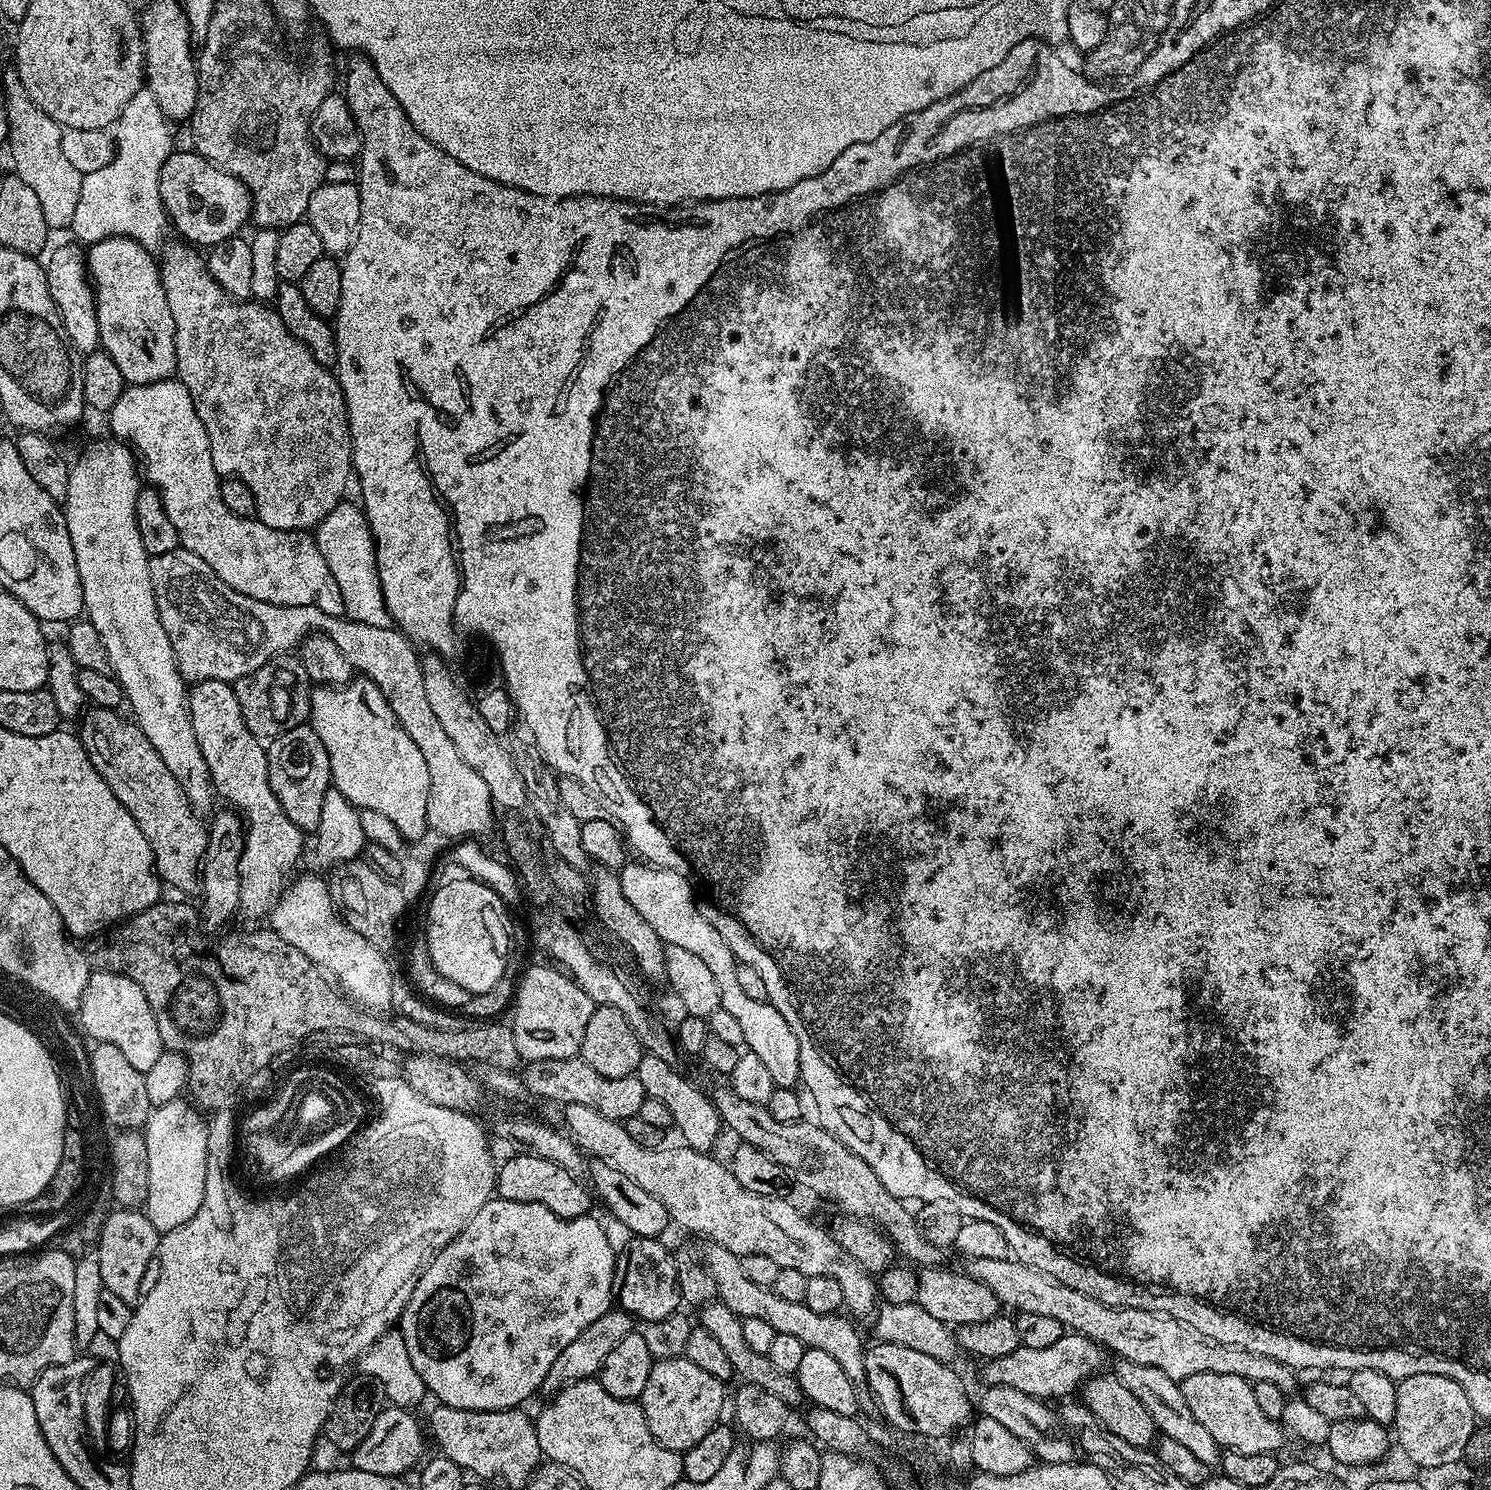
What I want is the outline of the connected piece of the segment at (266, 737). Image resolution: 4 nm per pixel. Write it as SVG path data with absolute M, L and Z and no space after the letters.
M299 655L275 656L270 662L258 666L258 670L238 678L234 687L238 706L242 706L242 718L246 718L246 726L261 742L271 741L286 730L294 730L309 723L314 685Z

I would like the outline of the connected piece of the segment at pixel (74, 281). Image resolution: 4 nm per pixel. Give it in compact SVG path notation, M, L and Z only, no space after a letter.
M79 243L64 244L61 248L51 249L52 257L46 260L46 271L48 273L48 289L50 298L54 298L54 306L62 318L64 335L69 344L81 354L95 352L100 348L100 335L98 334L98 314L96 313L96 293L93 281L88 274L88 257L85 249Z

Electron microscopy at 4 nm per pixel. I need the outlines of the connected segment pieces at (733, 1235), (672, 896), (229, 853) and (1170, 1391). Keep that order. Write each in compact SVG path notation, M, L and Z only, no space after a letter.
M577 1104L563 1105L564 1124L567 1135L571 1136L577 1148L585 1157L592 1160L601 1160L608 1166L614 1166L614 1170L626 1174L626 1178L634 1178L642 1190L647 1190L649 1194L654 1194L662 1206L666 1206L669 1221L680 1228L685 1228L688 1232L697 1232L700 1236L705 1236L705 1241L726 1246L735 1256L745 1256L746 1254L766 1254L774 1262L778 1262L780 1269L789 1268L798 1270L805 1276L829 1276L838 1281L838 1286L842 1286L842 1298L844 1308L853 1317L871 1317L878 1307L878 1284L869 1273L861 1268L860 1263L837 1243L833 1233L824 1228L819 1228L816 1224L811 1224L794 1205L791 1199L782 1196L763 1196L762 1194L750 1194L734 1178L731 1167L720 1160L715 1160L715 1155L707 1152L699 1152L687 1146L671 1148L647 1148L638 1146L630 1134L626 1134L623 1123L619 1120L611 1120L598 1110L590 1110L590 1106L578 1106Z
M629 862L619 869L618 875L622 882L622 894L626 894L634 910L638 910L638 914L642 914L642 918L654 926L658 938L662 938L665 945L673 944L691 950L696 957L702 958L702 963L708 967L710 974L714 974L714 979L718 982L720 1007L725 1008L738 1021L744 1048L758 1054L759 1060L770 1069L770 1078L774 1078L778 1088L796 1088L801 1079L798 1034L790 1030L790 1022L782 1018L775 1003L749 998L742 991L738 983L736 955L730 946L726 946L726 938L714 930L712 921L700 911L693 881L681 872L658 868L647 862Z
M217 811L210 820L210 831L206 850L202 857L200 888L204 892L202 907L202 924L205 929L218 928L226 923L232 915L237 915L240 906L240 859L244 849L244 822L239 812Z
M1117 1359L1115 1363L1114 1375L1118 1378L1118 1382L1122 1382L1122 1386L1126 1386L1126 1390L1130 1390L1130 1394L1134 1394L1134 1398L1138 1398L1138 1402L1142 1402L1146 1410L1150 1410L1150 1418L1154 1418L1156 1431L1160 1436L1174 1438L1174 1442L1179 1442L1181 1446L1190 1449L1194 1458L1198 1458L1198 1462L1202 1462L1205 1466L1219 1465L1222 1449L1210 1435L1210 1430L1206 1430L1206 1426L1202 1426L1202 1422L1194 1418L1190 1406L1186 1406L1186 1398L1182 1398L1178 1381L1170 1378L1170 1374L1162 1374L1162 1370L1154 1366L1142 1366L1138 1362L1121 1359Z

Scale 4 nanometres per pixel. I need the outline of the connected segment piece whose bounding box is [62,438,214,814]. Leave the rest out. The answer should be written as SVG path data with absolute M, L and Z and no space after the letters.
M116 438L109 439L90 445L84 457L69 467L70 482L62 502L66 529L73 543L74 561L81 579L83 611L94 630L98 630L102 646L106 646L106 654L110 654L112 675L122 686L127 707L132 707L134 723L140 727L142 734L146 734L146 738L150 738L150 746L158 750L162 762L166 762L166 770L174 774L192 809L198 814L211 813L214 789L206 758L202 758L198 738L194 738L194 726L188 713L189 689L176 664L174 646L170 646L166 626L162 626L160 621L150 578L150 557L146 546L142 546L142 534L138 534L136 499L142 487L142 468L137 453L127 443Z

